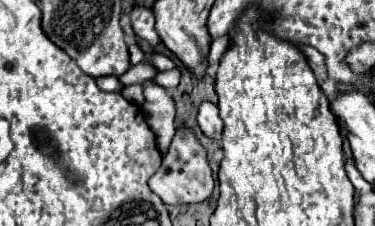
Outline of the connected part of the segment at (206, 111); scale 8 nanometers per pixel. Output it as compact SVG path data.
M204 101L198 109L198 125L204 135L212 137L212 133L222 131L222 119L218 115L218 107L210 101Z

